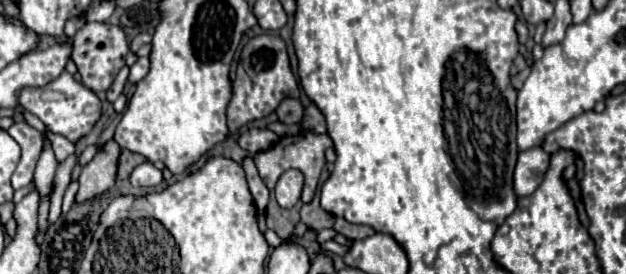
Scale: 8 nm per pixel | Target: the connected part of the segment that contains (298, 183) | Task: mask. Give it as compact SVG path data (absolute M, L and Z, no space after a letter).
M286 170L276 184L276 200L282 208L292 208L302 194L304 176L300 170Z

